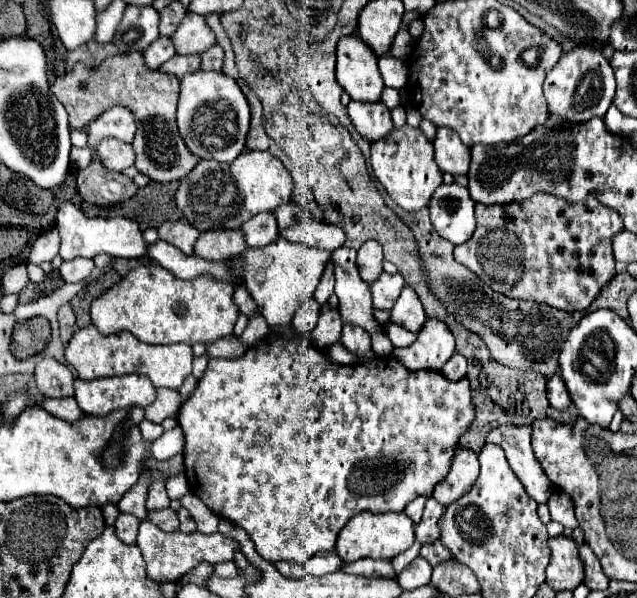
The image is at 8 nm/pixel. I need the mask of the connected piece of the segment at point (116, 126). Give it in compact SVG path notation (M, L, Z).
M113 108L101 114L91 126L89 126L89 148L95 148L101 138L109 136L126 143L132 143L135 136L135 118L125 108Z

